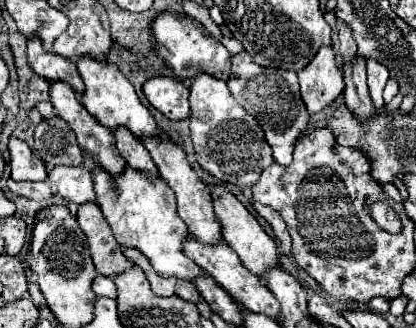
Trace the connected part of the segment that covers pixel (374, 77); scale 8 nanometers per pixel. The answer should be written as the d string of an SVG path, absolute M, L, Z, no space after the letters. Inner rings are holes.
M370 59L366 65L366 73L368 73L368 88L372 102L376 107L382 107L384 105L383 91L390 77L388 69L376 59Z

